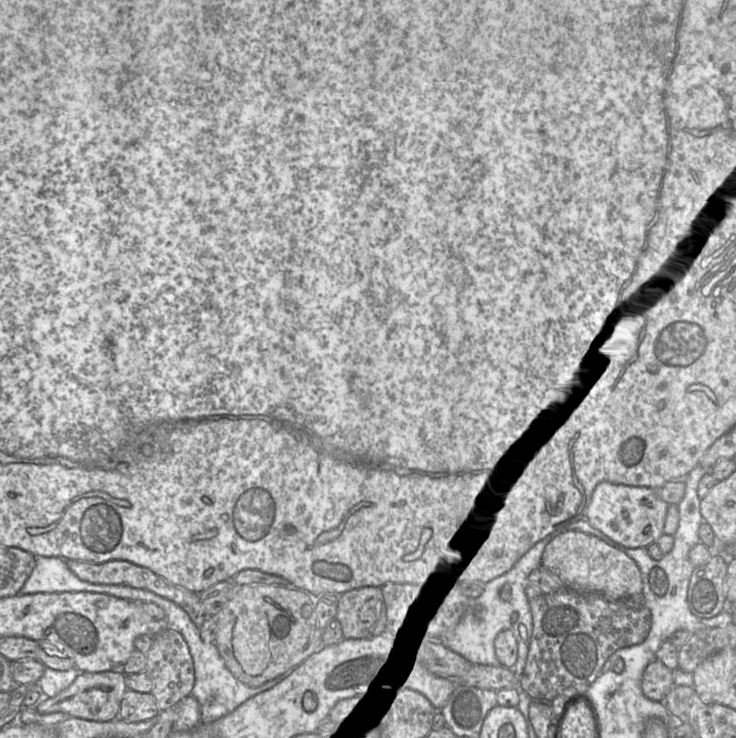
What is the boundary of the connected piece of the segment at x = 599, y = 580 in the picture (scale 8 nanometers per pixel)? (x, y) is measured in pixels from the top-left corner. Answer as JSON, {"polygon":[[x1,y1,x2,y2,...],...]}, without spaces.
{"polygon":[[557,530,545,547,541,566,557,575,572,591,600,594,608,600,642,596,642,578,636,562,624,552,595,536,568,530]]}

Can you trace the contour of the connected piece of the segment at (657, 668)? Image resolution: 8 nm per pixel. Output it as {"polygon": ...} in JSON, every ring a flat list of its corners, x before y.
{"polygon":[[654,659,646,666,642,676,641,689,648,699,662,701,673,685,673,670,661,661]]}

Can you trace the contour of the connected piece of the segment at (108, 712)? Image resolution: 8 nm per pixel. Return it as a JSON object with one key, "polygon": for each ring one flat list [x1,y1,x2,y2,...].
{"polygon":[[120,670,100,673,80,672,68,688,54,698,41,699,35,708,39,714,61,712,83,720,109,722,119,718,120,704,126,691,125,675]]}

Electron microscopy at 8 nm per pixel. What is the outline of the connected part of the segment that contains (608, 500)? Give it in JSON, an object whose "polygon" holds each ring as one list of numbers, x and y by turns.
{"polygon":[[599,483,584,511,584,519,613,541,627,548,647,548,664,534,664,524,669,504,663,501,655,489]]}

